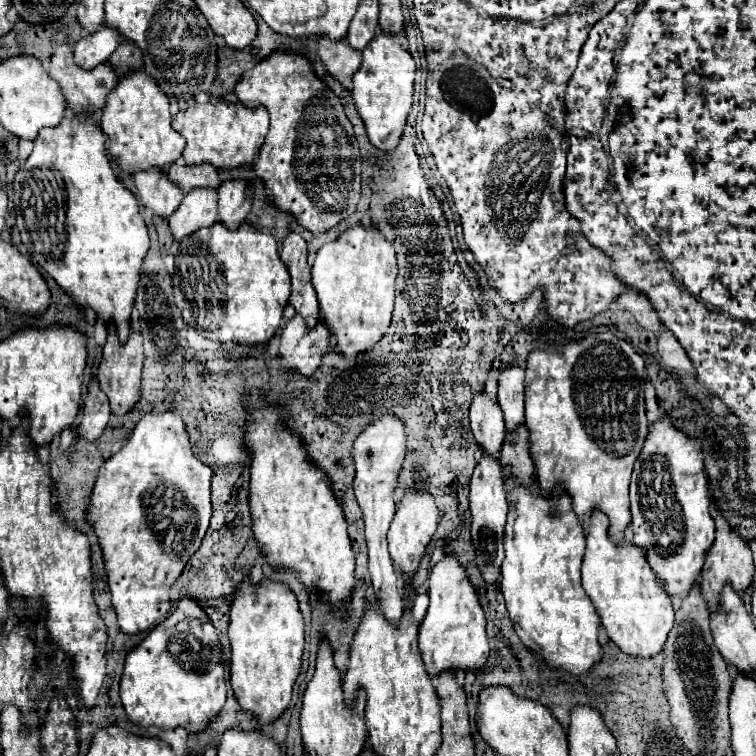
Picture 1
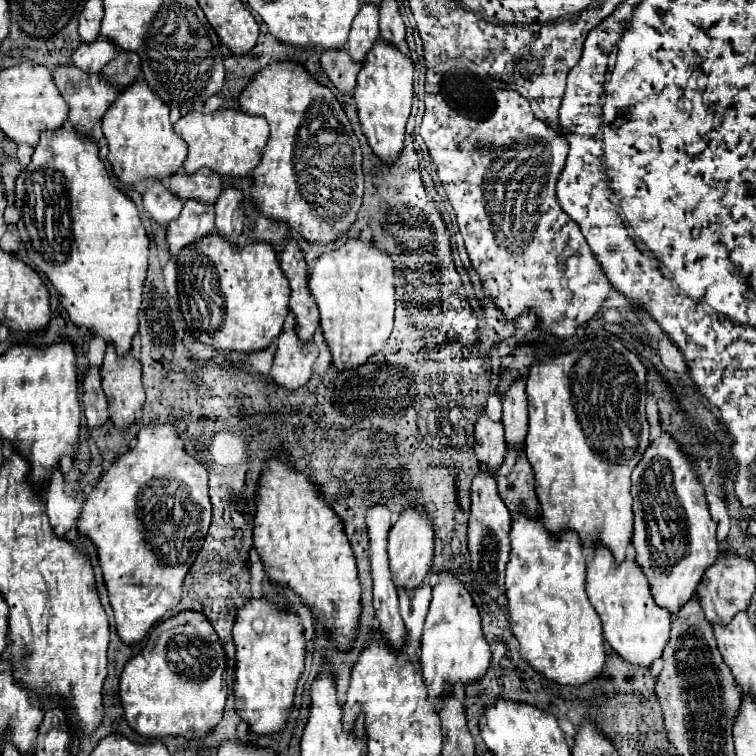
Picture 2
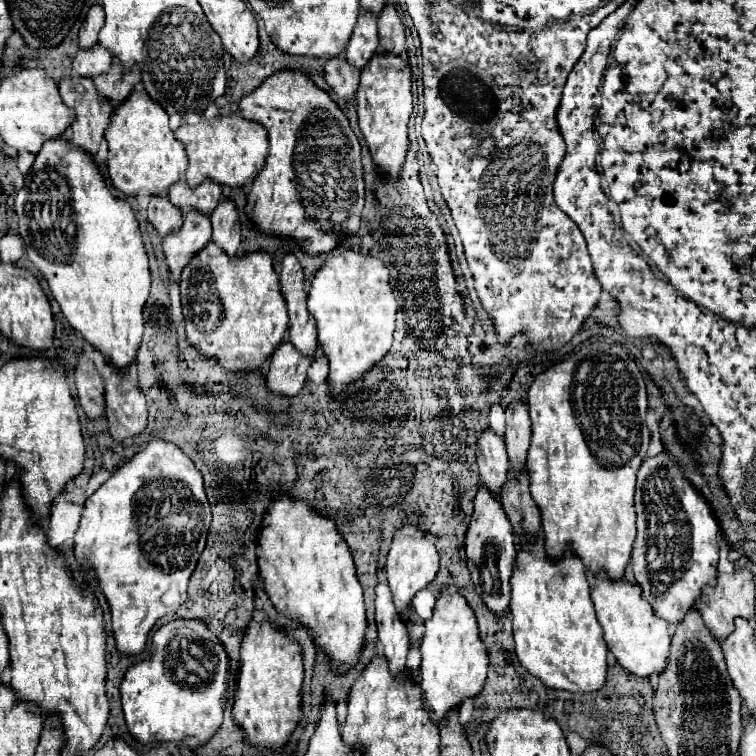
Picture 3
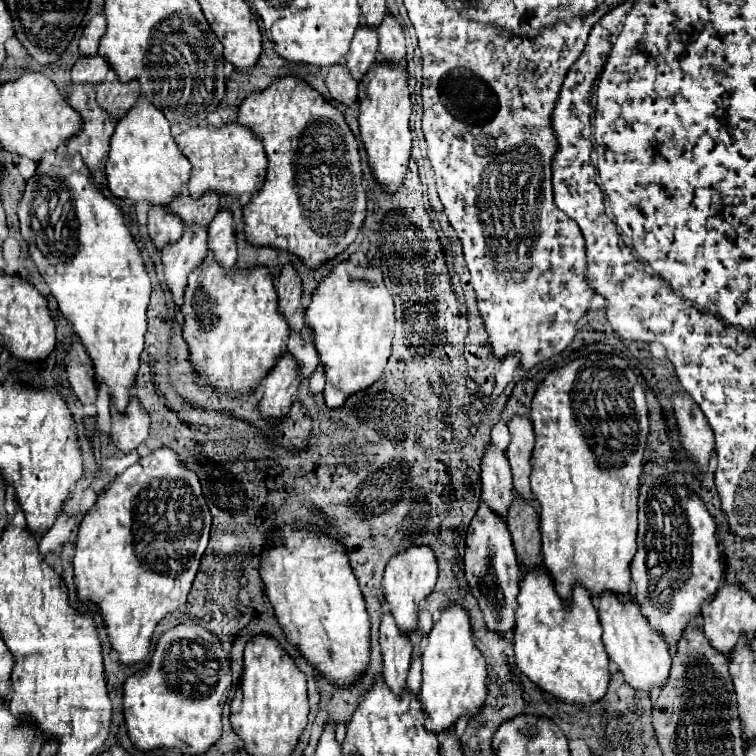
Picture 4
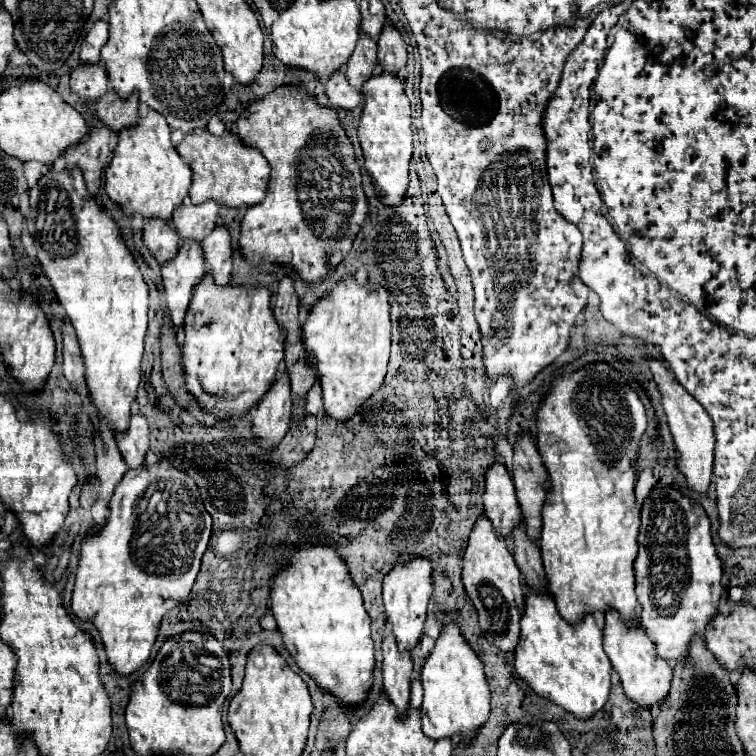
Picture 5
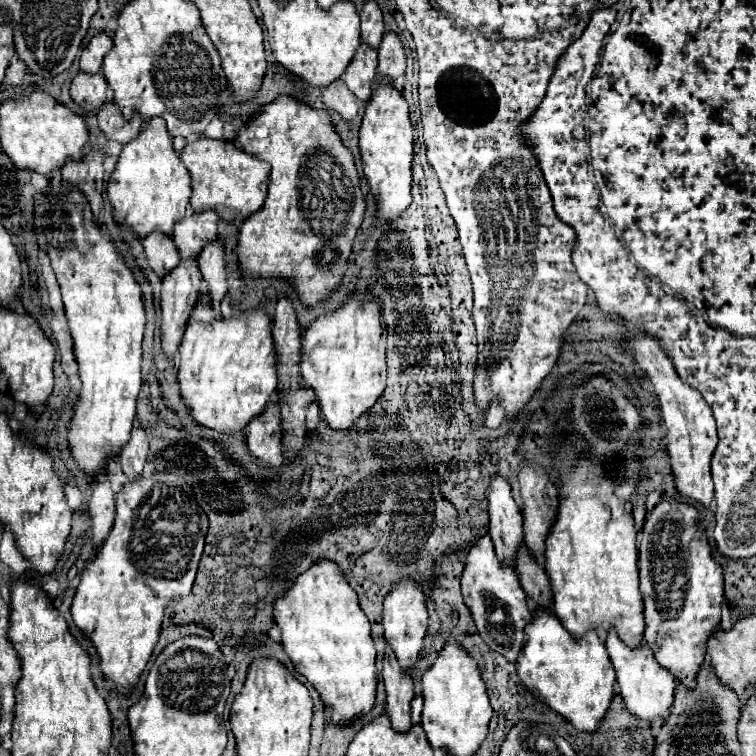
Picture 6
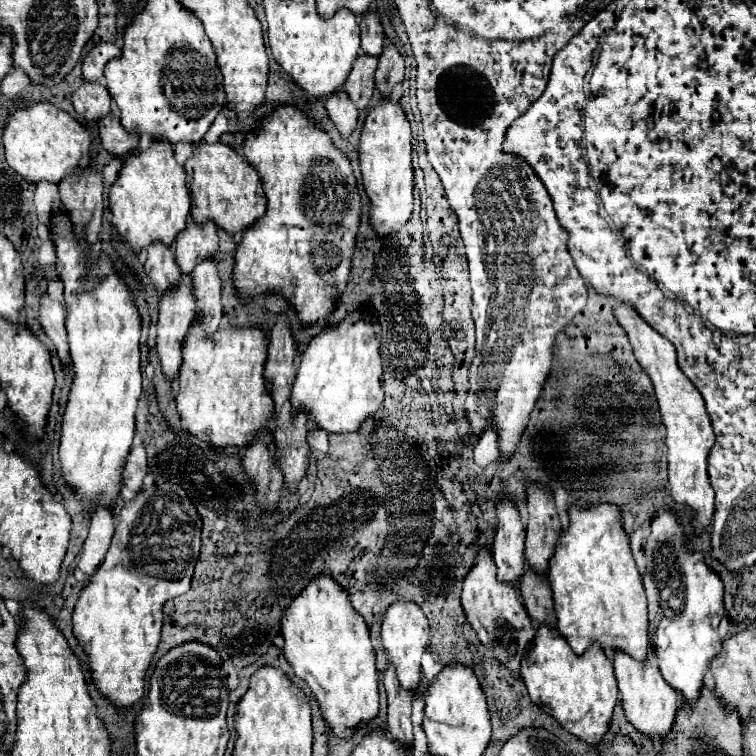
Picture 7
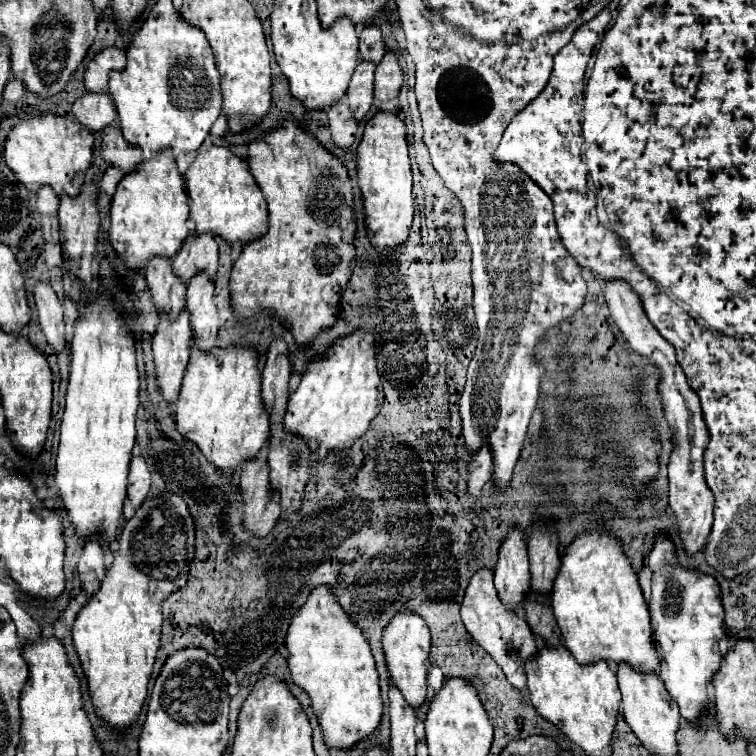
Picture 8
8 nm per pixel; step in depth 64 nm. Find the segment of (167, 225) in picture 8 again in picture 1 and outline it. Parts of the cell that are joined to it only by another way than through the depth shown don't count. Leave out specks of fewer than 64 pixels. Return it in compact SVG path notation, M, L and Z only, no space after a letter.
M142 68L124 76L118 74L116 86L106 96L100 126L110 140L110 156L116 158L120 168L130 174L150 166L164 168L166 164L176 162L186 144L186 140L170 126L168 98L160 92L160 88L156 88L156 84L152 84L152 78Z

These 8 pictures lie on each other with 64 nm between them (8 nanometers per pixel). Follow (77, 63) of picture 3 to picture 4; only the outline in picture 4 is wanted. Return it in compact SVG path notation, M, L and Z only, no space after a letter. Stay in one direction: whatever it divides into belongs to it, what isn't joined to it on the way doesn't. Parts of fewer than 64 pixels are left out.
M80 56L78 62L72 68L72 80L74 82L90 82L90 84L100 84L108 78L108 62L104 56Z

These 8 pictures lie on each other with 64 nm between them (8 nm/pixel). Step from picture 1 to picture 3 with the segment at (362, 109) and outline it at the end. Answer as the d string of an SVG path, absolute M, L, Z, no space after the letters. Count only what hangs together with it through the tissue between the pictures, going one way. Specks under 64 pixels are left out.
M378 52L360 72L360 88L356 92L358 118L372 160L388 178L396 178L408 150L408 118L412 114L412 68L402 56Z

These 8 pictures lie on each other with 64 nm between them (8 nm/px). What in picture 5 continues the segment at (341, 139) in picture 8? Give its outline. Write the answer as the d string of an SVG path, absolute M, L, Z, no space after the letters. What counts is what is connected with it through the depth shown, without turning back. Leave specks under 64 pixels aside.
M336 72L336 76L330 76L326 82L326 94L332 102L334 108L346 108L352 110L360 104L362 96L360 92L356 92L356 88L352 88L348 84L348 78L344 76L344 72Z

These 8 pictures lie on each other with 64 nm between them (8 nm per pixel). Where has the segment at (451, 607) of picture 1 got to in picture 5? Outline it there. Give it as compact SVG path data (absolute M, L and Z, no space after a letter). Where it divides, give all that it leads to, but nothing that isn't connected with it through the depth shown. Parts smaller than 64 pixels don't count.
M456 620L446 622L440 636L434 642L430 656L422 668L424 702L422 702L422 730L428 738L452 738L460 734L468 740L488 720L490 714L490 690L484 676L484 664L466 638L460 632Z

